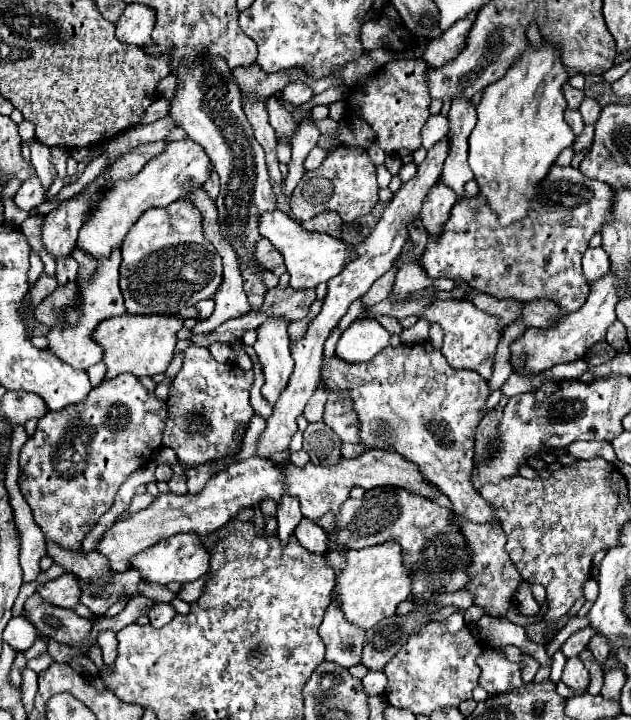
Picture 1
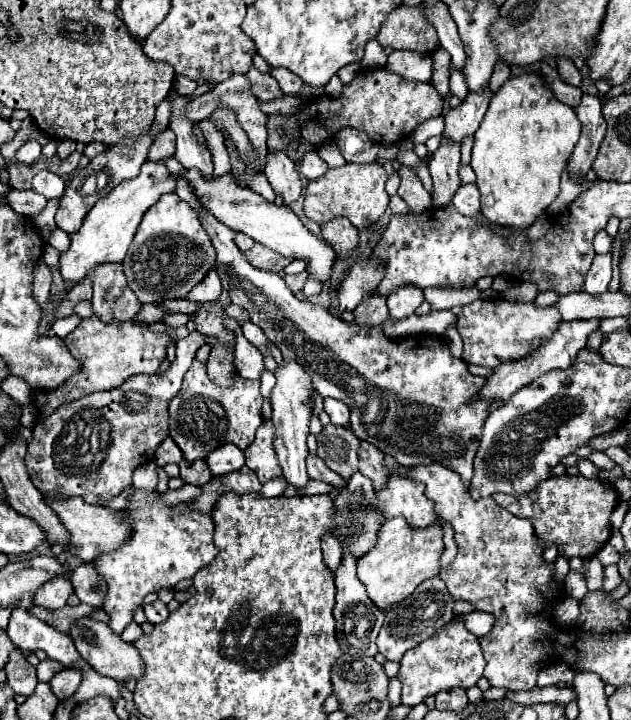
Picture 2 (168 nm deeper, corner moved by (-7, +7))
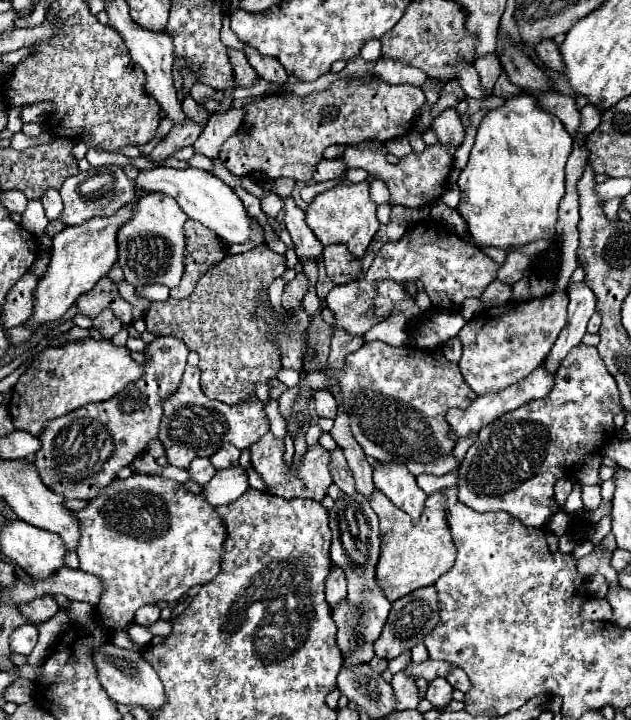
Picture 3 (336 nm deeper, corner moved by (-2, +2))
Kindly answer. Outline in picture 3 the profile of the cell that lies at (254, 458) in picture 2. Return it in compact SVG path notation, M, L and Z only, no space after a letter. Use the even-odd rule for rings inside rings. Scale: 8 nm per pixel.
M267 432L259 442L255 442L251 446L251 466L263 478L263 482L267 486L267 492L273 494L273 496L285 498L285 500L311 498L315 502L321 502L325 498L325 494L327 494L327 488L333 484L333 478L331 478L331 472L329 472L329 462L331 462L329 452L321 444L309 446L307 452L303 454L301 465L298 468L293 462L287 464L283 460L283 454L285 454L283 440L277 440L271 432Z

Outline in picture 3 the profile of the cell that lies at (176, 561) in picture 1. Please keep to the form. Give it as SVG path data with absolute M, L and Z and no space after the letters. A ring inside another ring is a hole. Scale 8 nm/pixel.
M133 474L125 480L117 478L101 490L101 494L87 502L83 510L75 510L73 516L79 522L79 570L103 578L105 590L97 612L107 620L111 628L123 628L133 620L137 608L145 604L157 604L159 600L177 602L191 586L203 586L211 582L221 568L221 554L225 544L225 526L219 514L201 494L185 490L183 484L151 474Z

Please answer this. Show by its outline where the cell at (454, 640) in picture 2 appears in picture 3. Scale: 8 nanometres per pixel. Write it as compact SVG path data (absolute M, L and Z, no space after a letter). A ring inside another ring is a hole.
M425 660L425 662L421 662L421 664L409 664L405 670L413 676L413 678L417 678L417 676L423 676L425 680L433 680L435 676L447 676L449 672L451 672L451 668L453 668L453 664L449 664L449 662L439 662L439 660Z

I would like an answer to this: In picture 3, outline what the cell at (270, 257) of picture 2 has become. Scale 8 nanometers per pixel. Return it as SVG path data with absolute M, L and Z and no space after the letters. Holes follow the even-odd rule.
M267 246L245 254L229 254L199 278L189 298L151 302L143 318L147 332L179 338L189 350L201 356L201 390L207 398L223 404L243 404L255 396L255 384L267 384L271 378L277 378L281 368L279 348L267 338L267 322L257 320L255 310L259 304L269 306L267 288L285 268L285 256L275 254Z

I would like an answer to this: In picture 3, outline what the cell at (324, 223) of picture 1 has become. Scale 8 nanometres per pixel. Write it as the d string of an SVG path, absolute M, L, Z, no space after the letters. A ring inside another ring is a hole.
M343 244L325 246L323 262L333 284L347 284L361 278L361 260L355 260L355 256L351 256Z

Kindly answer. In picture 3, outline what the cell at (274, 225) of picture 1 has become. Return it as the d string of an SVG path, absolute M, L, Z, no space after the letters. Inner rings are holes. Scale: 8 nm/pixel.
M167 166L139 170L139 176L135 178L135 186L145 192L161 192L175 198L181 210L187 214L187 218L201 222L205 228L213 230L227 244L243 244L249 240L251 216L247 214L243 202L223 180L219 180L217 176L205 170L197 170L197 168L175 170Z

